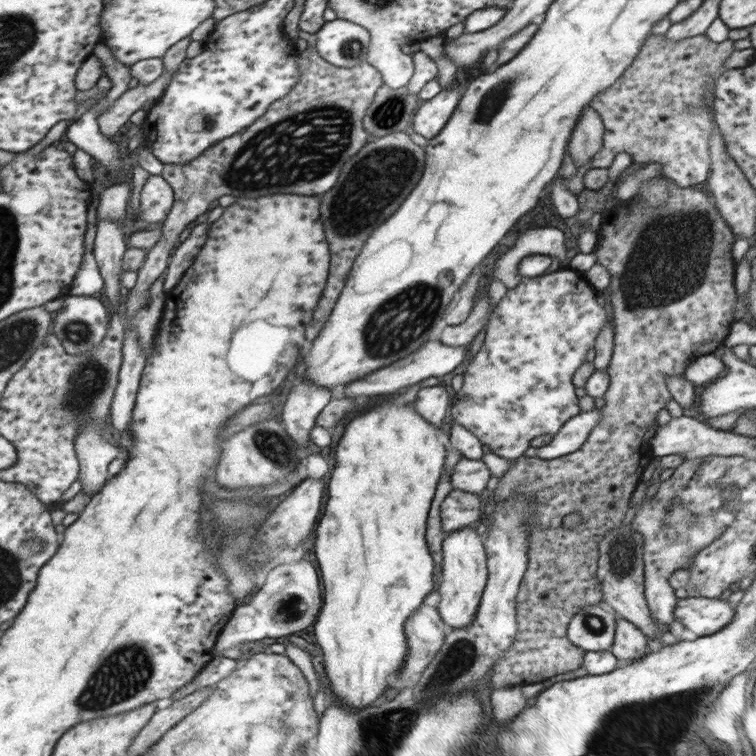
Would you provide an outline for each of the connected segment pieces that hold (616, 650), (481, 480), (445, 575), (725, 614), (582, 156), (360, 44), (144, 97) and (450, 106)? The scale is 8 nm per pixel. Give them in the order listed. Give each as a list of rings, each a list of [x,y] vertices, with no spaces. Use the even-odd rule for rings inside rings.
[[[617,616],[615,622],[615,637],[609,650],[618,661],[629,663],[636,662],[651,653],[648,650],[646,635],[620,616]]]
[[[462,457],[450,471],[449,481],[454,489],[479,495],[486,488],[490,477],[490,469],[482,459]]]
[[[475,526],[452,531],[443,540],[442,582],[436,589],[441,599],[436,605],[448,629],[464,628],[474,620],[489,575],[484,541],[483,537],[476,533]]]
[[[689,596],[677,600],[673,615],[697,638],[722,630],[735,615],[735,608],[728,600]]]
[[[586,106],[569,139],[569,154],[577,167],[586,164],[603,145],[605,126],[600,115]]]
[[[338,18],[326,21],[316,38],[317,53],[334,66],[350,68],[367,60],[371,36],[359,24]]]
[[[161,74],[150,84],[140,84],[124,91],[105,111],[97,116],[99,132],[103,136],[112,138],[122,126],[140,109],[148,100],[159,100],[163,95],[166,85],[173,74]]]
[[[457,87],[441,90],[434,98],[424,101],[414,115],[414,130],[427,140],[434,138],[450,120],[462,95]]]

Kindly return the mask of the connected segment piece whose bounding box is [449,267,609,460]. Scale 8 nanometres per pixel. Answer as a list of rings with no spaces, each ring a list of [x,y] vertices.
[[[561,268],[548,275],[540,275],[534,278],[523,278],[518,286],[510,288],[506,295],[502,297],[500,303],[489,316],[488,329],[486,329],[486,337],[483,345],[470,364],[463,373],[464,384],[460,391],[455,392],[451,401],[450,416],[464,428],[467,428],[476,438],[480,439],[482,444],[487,444],[491,453],[501,456],[506,460],[516,460],[518,457],[524,456],[526,450],[531,446],[530,442],[533,438],[540,435],[555,435],[573,416],[582,412],[578,407],[578,397],[574,393],[575,386],[573,385],[573,376],[578,368],[586,362],[586,354],[588,350],[595,345],[596,337],[599,332],[605,328],[608,321],[606,308],[600,306],[597,300],[597,290],[586,279],[583,273],[574,271],[572,268]]]

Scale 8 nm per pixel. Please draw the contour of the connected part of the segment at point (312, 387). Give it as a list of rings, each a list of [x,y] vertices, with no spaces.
[[[308,378],[303,379],[289,392],[282,408],[281,424],[301,451],[307,448],[311,440],[310,431],[316,426],[320,411],[331,398],[329,388],[318,386]]]

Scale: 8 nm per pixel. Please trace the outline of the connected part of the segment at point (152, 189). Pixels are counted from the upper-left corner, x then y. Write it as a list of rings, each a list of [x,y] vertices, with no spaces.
[[[152,175],[146,181],[140,194],[138,222],[142,226],[160,224],[166,220],[173,206],[173,189],[160,175]]]

